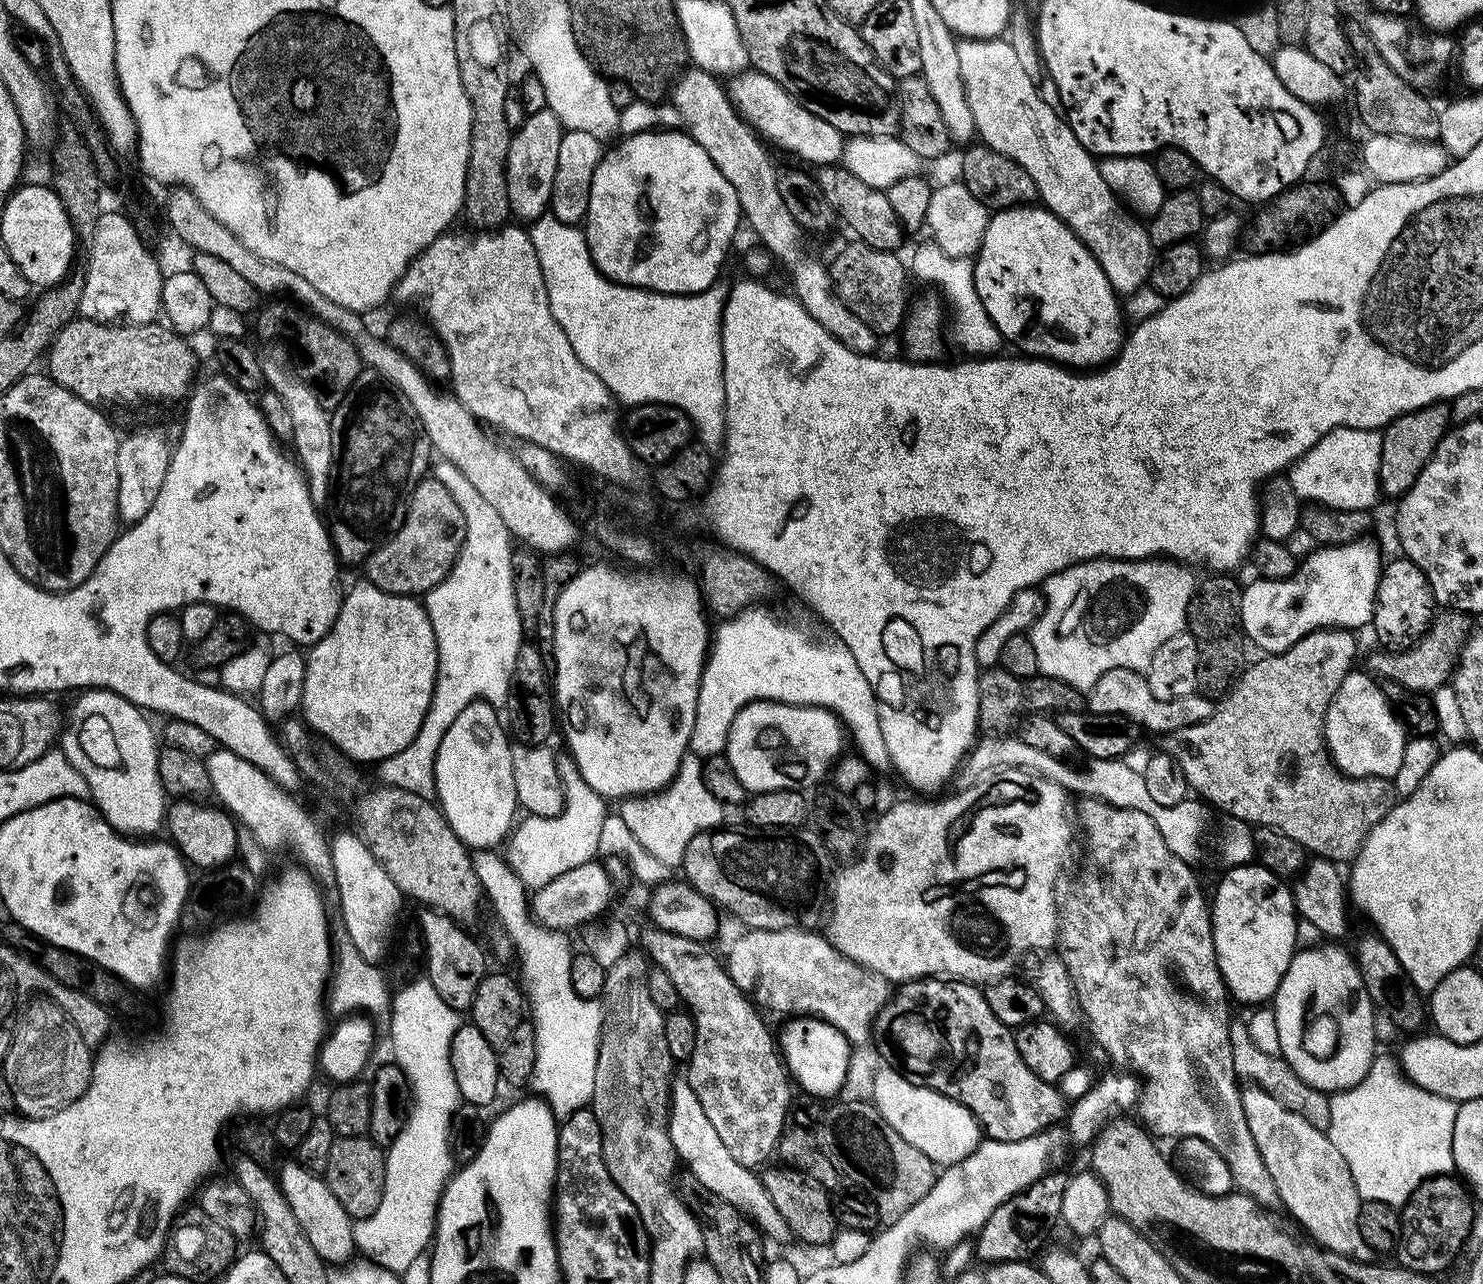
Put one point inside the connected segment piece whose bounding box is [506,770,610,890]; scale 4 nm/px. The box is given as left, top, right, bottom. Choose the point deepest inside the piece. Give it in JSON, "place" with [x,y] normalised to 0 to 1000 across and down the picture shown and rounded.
{"place":[365,660]}

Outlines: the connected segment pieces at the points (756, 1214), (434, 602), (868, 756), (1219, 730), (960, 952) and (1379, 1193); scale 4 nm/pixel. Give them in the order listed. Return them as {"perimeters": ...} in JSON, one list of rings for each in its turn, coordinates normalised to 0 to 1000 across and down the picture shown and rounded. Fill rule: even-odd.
{"perimeters":[[[[463,840],[454,843],[452,847],[452,865],[450,868],[450,882],[452,889],[456,896],[457,901],[460,904],[467,918],[471,920],[476,927],[484,930],[485,933],[496,938],[503,942],[504,946],[516,960],[519,960],[523,966],[529,966],[533,963],[531,953],[527,945],[525,944],[519,930],[515,926],[513,917],[509,912],[503,908],[498,907],[494,900],[490,896],[489,890],[484,886],[481,875],[474,867],[473,861],[468,849],[464,845]]],[[[297,357],[297,362],[293,362],[293,373],[298,375],[301,382],[309,391],[313,404],[313,421],[310,426],[309,435],[306,441],[302,445],[302,449],[295,453],[290,460],[286,462],[285,470],[287,478],[290,481],[290,488],[293,488],[293,497],[294,498],[294,509],[295,509],[295,519],[294,519],[294,530],[290,544],[290,550],[287,553],[287,559],[276,581],[274,584],[268,584],[263,590],[256,593],[256,607],[264,614],[276,615],[283,620],[291,621],[294,615],[293,603],[293,590],[295,587],[295,581],[301,569],[306,563],[306,559],[314,553],[320,545],[327,545],[332,550],[340,550],[342,547],[342,540],[344,537],[344,528],[347,523],[347,512],[349,511],[352,501],[352,490],[349,474],[347,472],[347,447],[345,446],[345,433],[347,428],[347,421],[344,417],[341,407],[336,403],[336,397],[322,385],[317,372],[309,366],[303,358]]],[[[502,474],[496,480],[486,482],[483,489],[482,487],[472,529],[465,583],[473,590],[486,588],[491,582],[492,565],[496,557],[504,548],[521,545],[563,555],[586,599],[601,599],[601,591],[595,576],[591,541],[579,516],[576,516],[576,509],[563,497],[552,498],[549,493],[512,474]]],[[[889,489],[887,492],[875,497],[875,500],[873,500],[873,503],[870,503],[866,508],[853,510],[850,512],[852,514],[848,515],[848,517],[842,516],[836,524],[833,533],[818,551],[816,559],[813,559],[805,565],[800,565],[797,569],[787,571],[784,574],[785,579],[784,579],[784,586],[791,589],[797,596],[802,614],[810,624],[814,625],[815,627],[817,625],[821,632],[831,636],[828,637],[831,639],[838,640],[842,643],[858,645],[870,653],[873,653],[873,656],[877,657],[880,664],[884,665],[885,667],[902,671],[911,671],[914,669],[914,666],[917,664],[917,660],[920,658],[920,654],[924,650],[924,646],[927,643],[929,643],[929,640],[932,640],[932,637],[935,637],[935,634],[940,625],[939,607],[933,607],[929,604],[907,604],[899,595],[898,590],[895,588],[895,583],[893,582],[893,557],[902,537],[902,534],[905,534],[905,528],[908,528],[908,525],[912,523],[914,517],[912,516],[914,514],[914,495],[914,491],[908,489]]],[[[675,598],[674,600],[670,600],[666,604],[662,605],[661,607],[655,611],[653,614],[648,614],[644,618],[645,620],[639,620],[637,623],[628,623],[631,621],[620,621],[623,623],[610,623],[610,621],[605,622],[604,627],[600,631],[593,633],[591,643],[587,643],[587,647],[585,649],[581,663],[574,671],[570,672],[569,676],[563,680],[562,688],[560,692],[560,713],[557,717],[557,728],[560,732],[561,736],[565,739],[570,746],[573,746],[576,749],[579,749],[581,753],[585,755],[587,757],[591,757],[598,762],[599,765],[612,765],[613,763],[622,763],[624,762],[641,762],[643,763],[649,763],[655,765],[659,768],[663,768],[668,763],[675,763],[677,760],[683,759],[686,755],[685,753],[688,751],[688,747],[690,746],[693,741],[696,741],[698,738],[704,738],[701,740],[707,740],[707,738],[713,734],[713,727],[715,725],[715,718],[713,716],[713,698],[712,701],[712,688],[715,685],[715,681],[717,679],[717,675],[723,670],[723,666],[726,666],[727,660],[723,658],[723,645],[724,648],[724,639],[720,636],[720,623],[722,623],[721,618],[718,617],[717,614],[714,614],[711,609],[708,609],[705,606],[703,606],[699,601],[693,601],[691,598]]],[[[931,821],[926,825],[921,840],[918,840],[916,847],[919,849],[913,847],[908,847],[907,850],[898,851],[897,874],[894,881],[902,899],[908,902],[908,908],[910,908],[910,914],[918,935],[926,935],[946,939],[960,919],[966,916],[976,916],[982,909],[979,898],[979,867],[983,862],[982,857],[954,846],[943,847],[945,843],[947,841],[943,834],[942,826]],[[917,866],[976,866],[976,868],[969,871],[968,875],[971,879],[936,879],[934,882],[925,879],[920,882],[922,879],[922,872],[917,869]]]]}

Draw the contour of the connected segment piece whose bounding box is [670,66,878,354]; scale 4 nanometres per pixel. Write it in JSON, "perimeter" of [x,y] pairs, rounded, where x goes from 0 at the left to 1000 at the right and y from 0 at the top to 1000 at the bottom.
{"perimeter":[[[467,51],[453,65],[452,79],[458,86],[464,105],[469,107],[471,114],[476,117],[476,120],[479,120],[481,129],[487,132],[487,139],[490,139],[490,142],[495,145],[501,171],[510,180],[510,184],[512,186],[510,188],[531,209],[534,217],[533,227],[545,242],[546,248],[549,248],[549,251],[552,251],[554,257],[565,263],[568,269],[577,274],[590,275],[592,267],[591,259],[587,257],[587,254],[584,254],[584,251],[581,251],[581,248],[579,248],[579,245],[576,245],[576,241],[571,240],[564,231],[564,227],[561,225],[559,206],[556,203],[555,206],[552,200],[547,199],[542,195],[539,174],[535,173],[535,167],[530,164],[530,157],[527,157],[527,151],[525,151],[525,131],[521,129],[521,125],[518,122],[519,116],[494,82],[489,66],[480,57]]]}

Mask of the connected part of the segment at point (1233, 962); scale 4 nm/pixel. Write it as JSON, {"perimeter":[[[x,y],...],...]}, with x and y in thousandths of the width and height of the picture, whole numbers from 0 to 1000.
{"perimeter":[[[849,671],[834,673],[827,677],[828,680],[823,685],[820,692],[820,699],[816,701],[817,714],[817,730],[821,755],[825,762],[831,780],[850,783],[857,780],[862,768],[875,741],[874,734],[874,706],[871,702],[871,692],[864,683],[860,682]]]}

